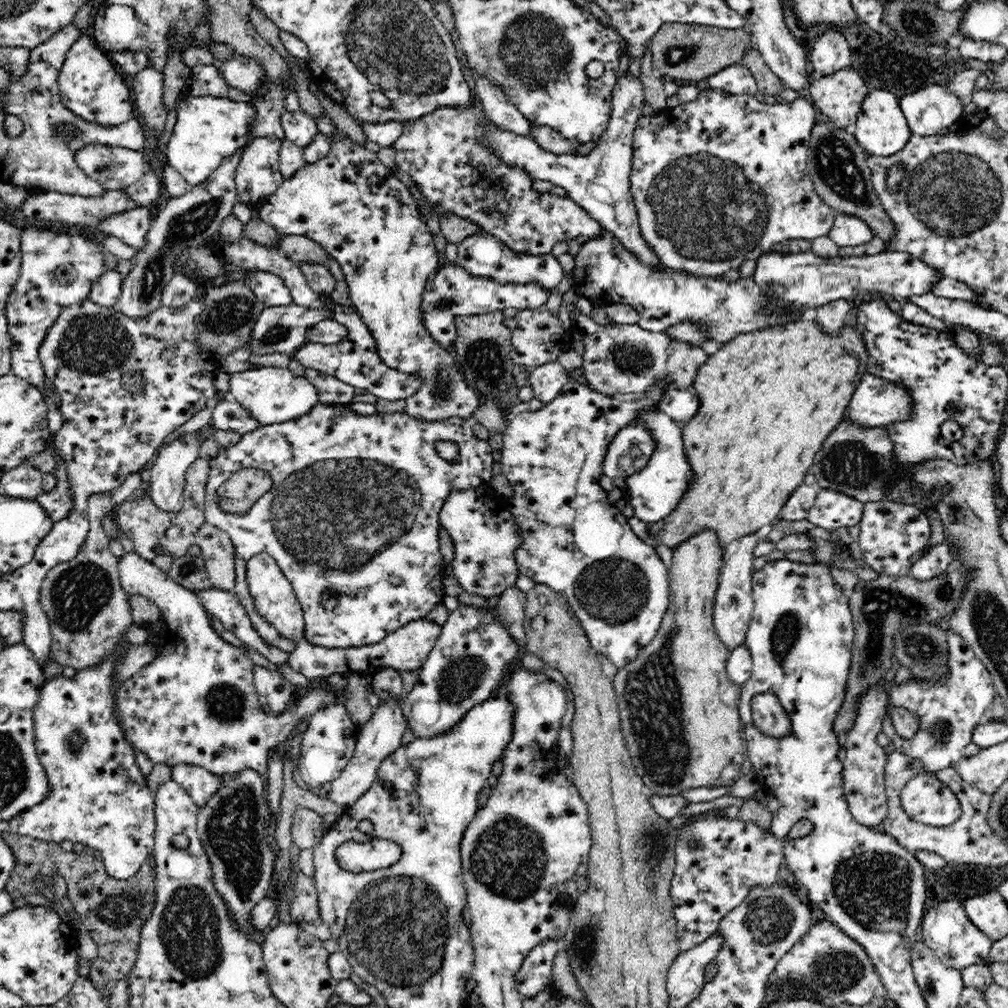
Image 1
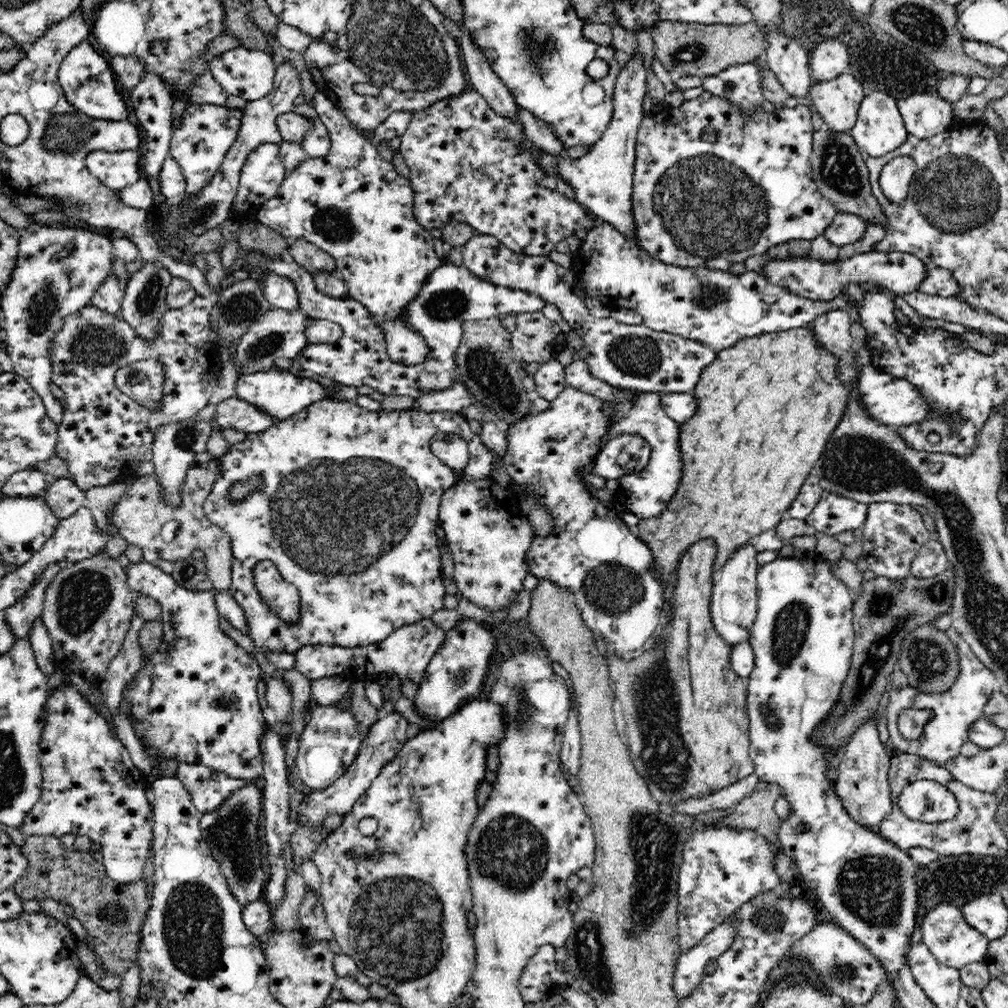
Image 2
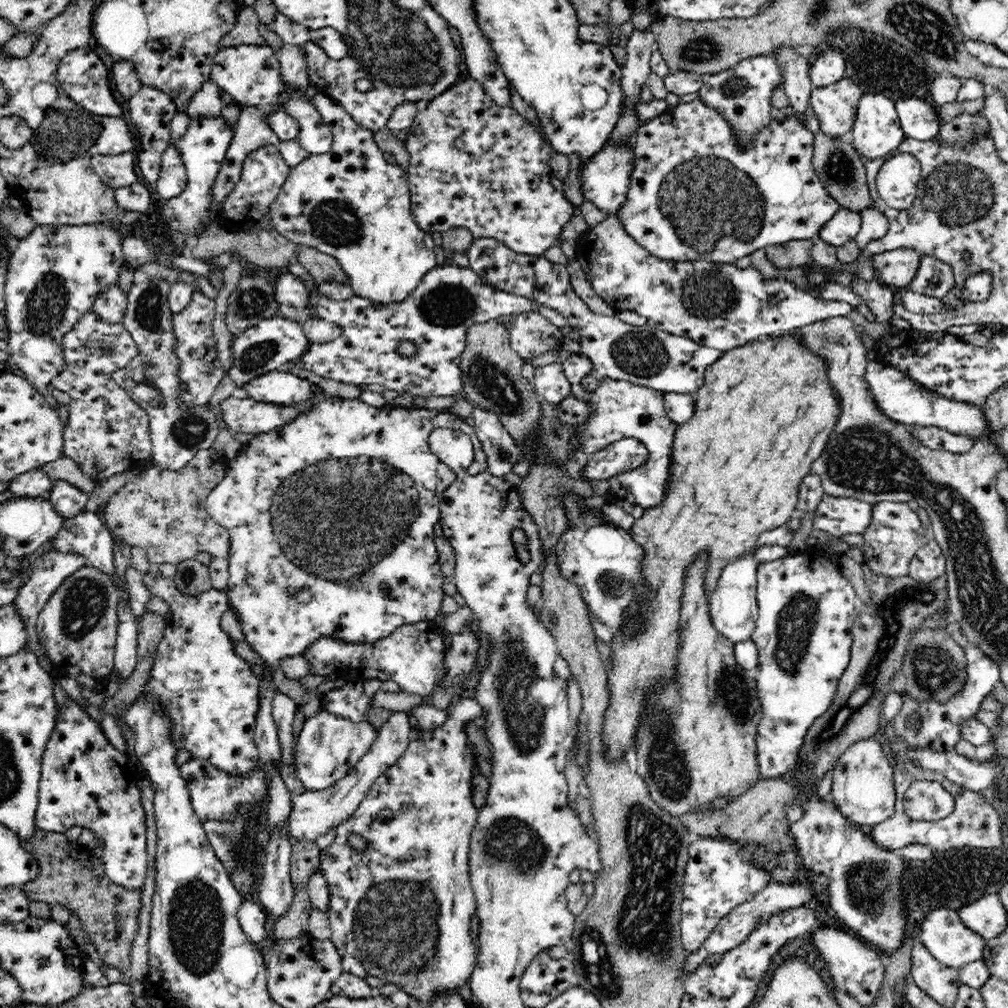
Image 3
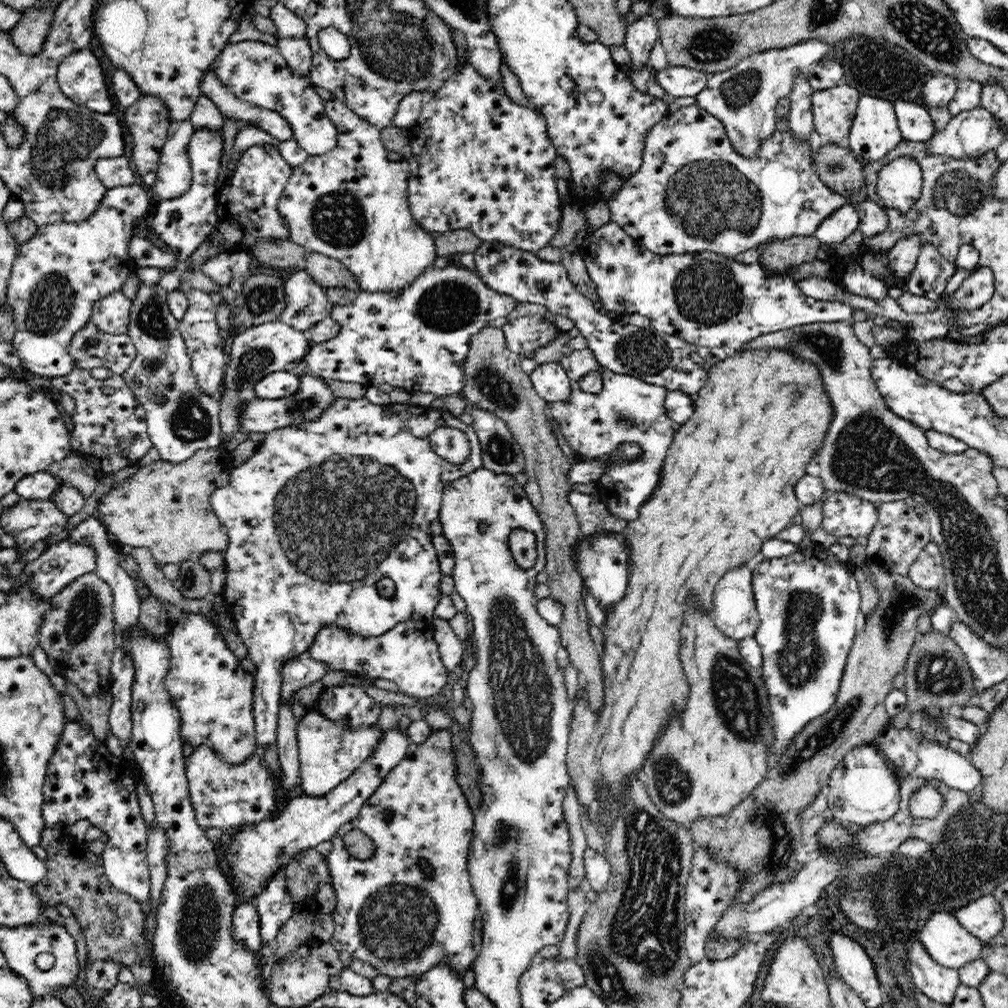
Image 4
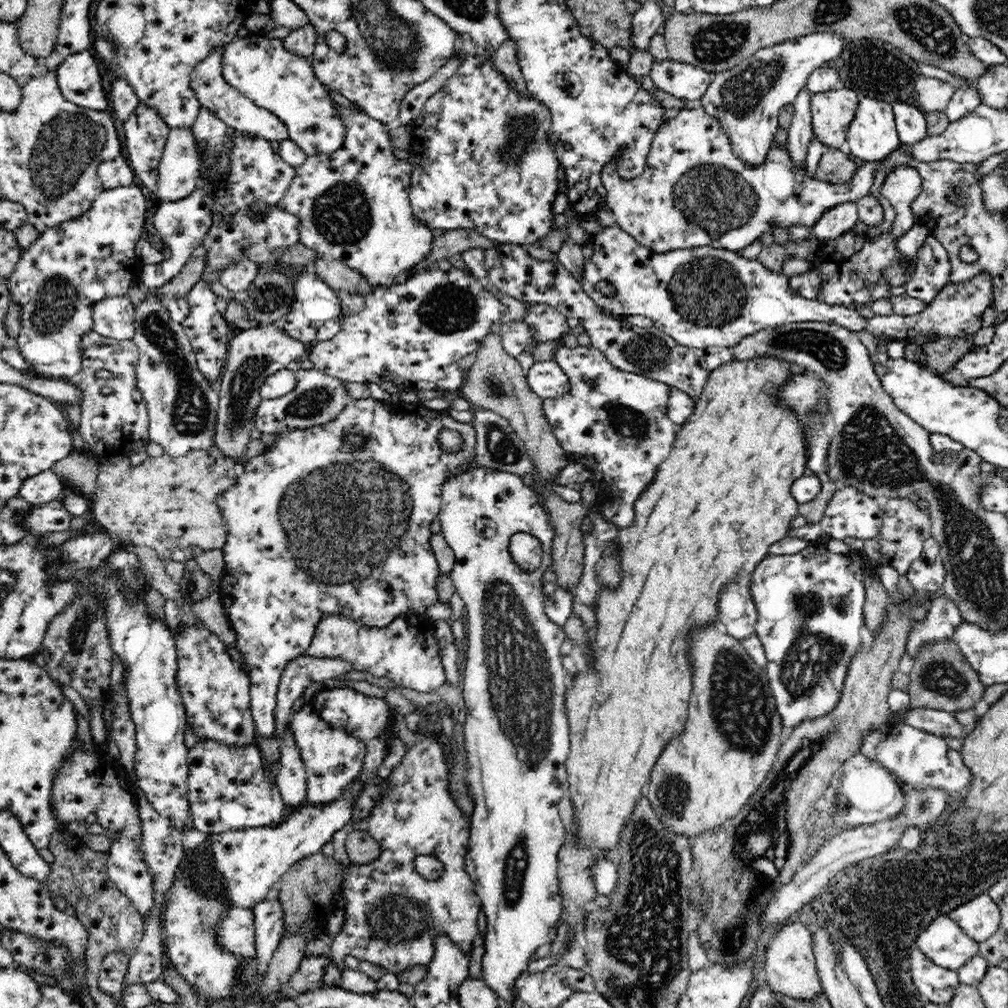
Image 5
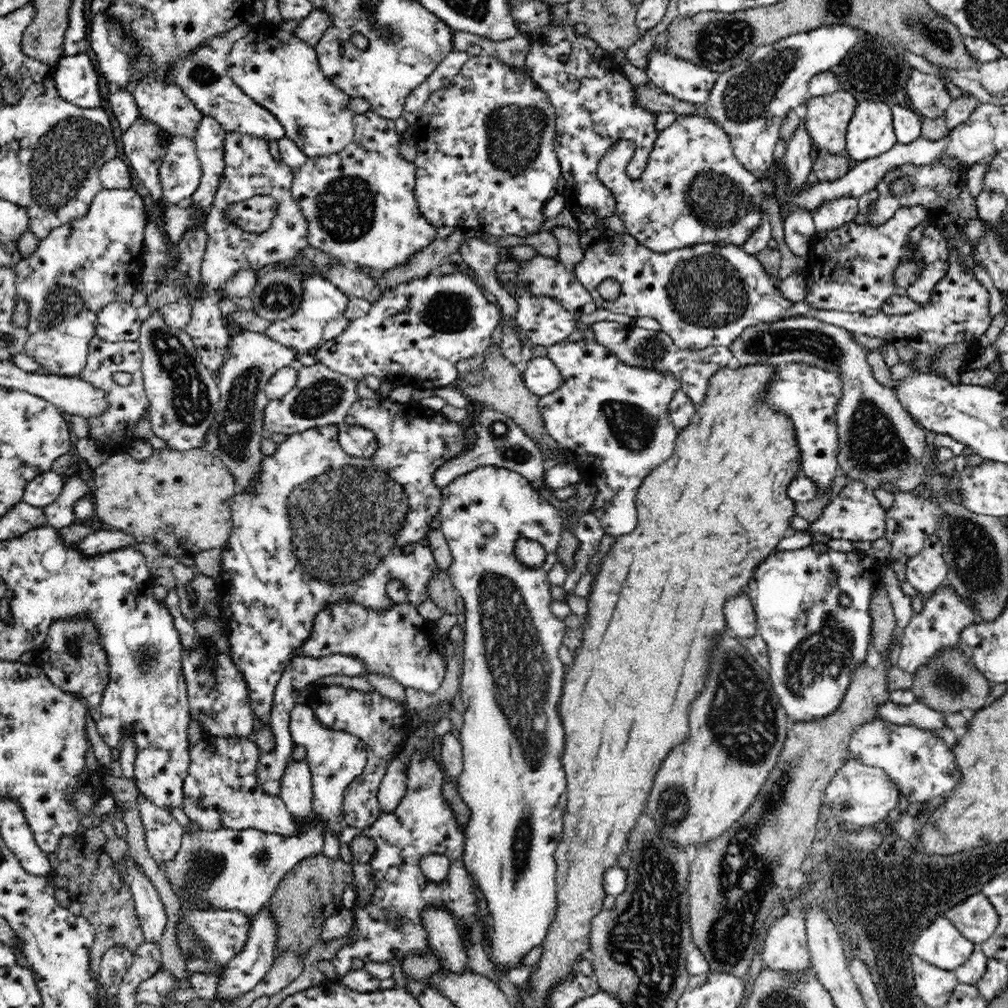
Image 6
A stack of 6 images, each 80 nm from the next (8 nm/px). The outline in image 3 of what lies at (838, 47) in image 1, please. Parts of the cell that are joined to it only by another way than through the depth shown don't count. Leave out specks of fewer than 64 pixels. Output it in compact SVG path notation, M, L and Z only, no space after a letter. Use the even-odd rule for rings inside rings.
M823 45L809 68L809 75L814 87L834 84L844 74L844 56L836 49Z

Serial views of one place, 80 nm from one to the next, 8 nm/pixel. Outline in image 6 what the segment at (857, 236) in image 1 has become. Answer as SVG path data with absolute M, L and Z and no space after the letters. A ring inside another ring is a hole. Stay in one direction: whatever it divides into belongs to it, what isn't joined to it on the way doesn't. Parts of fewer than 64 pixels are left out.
M840 196L839 199L828 200L828 204L816 208L813 214L815 229L818 232L834 230L848 222L854 222L859 212L859 200L856 198Z

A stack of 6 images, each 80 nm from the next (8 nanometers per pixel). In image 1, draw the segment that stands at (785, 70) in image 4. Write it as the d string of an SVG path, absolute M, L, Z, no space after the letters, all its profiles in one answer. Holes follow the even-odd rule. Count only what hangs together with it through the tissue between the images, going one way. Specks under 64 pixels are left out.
M742 64L726 65L716 74L709 76L706 82L713 91L732 96L737 93L751 93L755 96L758 91L752 71Z

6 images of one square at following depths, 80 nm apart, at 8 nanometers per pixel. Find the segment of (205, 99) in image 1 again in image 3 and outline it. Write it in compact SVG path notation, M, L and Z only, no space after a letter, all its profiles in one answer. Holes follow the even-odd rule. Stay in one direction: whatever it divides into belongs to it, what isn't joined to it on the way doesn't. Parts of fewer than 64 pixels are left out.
M222 114L218 118L190 118L186 134L174 142L186 167L187 186L180 196L168 199L161 208L162 222L170 234L172 252L183 254L186 238L189 236L198 238L206 228L217 223L211 212L213 185L220 173L234 131L235 123L222 117Z

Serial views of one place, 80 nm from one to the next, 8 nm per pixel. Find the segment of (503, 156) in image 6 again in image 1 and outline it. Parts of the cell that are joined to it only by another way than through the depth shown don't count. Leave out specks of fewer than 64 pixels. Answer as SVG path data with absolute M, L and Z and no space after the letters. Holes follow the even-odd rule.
M474 102L474 108L468 108L468 110L455 110L455 108L452 107L440 107L439 110L432 111L430 115L424 115L420 119L403 123L404 130L402 130L400 138L392 144L392 147L396 152L395 164L401 171L410 175L412 182L418 190L420 190L420 194L424 196L423 201L427 200L428 204L430 204L428 208L420 208L421 211L424 210L426 212L436 213L438 214L439 220L441 215L456 215L462 219L470 220L472 223L477 224L482 232L498 238L501 243L506 245L506 247L510 248L512 251L533 256L549 254L556 243L576 239L578 236L584 236L588 238L588 240L592 240L600 239L605 235L605 229L603 226L596 220L593 220L576 202L573 202L568 197L550 194L549 192L544 192L544 194L542 192L536 192L536 190L532 188L532 178L524 175L524 173L518 171L517 168L508 169L505 164L501 164L501 162L495 158L495 154L491 154L487 148L479 146L479 144L477 144L477 138L490 124L495 125L493 124L492 119L488 118L488 115L485 114L483 105L478 104L478 102Z

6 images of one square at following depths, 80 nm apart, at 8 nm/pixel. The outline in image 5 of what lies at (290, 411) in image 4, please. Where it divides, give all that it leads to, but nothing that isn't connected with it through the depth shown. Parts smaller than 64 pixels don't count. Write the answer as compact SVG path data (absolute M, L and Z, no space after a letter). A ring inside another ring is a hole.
M299 369L295 372L296 386L292 392L276 399L262 399L253 410L252 424L260 432L284 432L286 429L304 429L312 425L324 424L333 419L344 408L350 399L344 381L334 379L322 371L313 369Z

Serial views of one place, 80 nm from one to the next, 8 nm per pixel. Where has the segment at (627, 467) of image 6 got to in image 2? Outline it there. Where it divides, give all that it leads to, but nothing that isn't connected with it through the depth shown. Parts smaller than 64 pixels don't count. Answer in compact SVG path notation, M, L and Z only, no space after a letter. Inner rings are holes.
M581 358L565 366L565 381L572 388L583 389L592 396L609 402L615 407L615 417L605 436L609 441L620 434L639 434L651 448L648 464L638 473L624 475L619 479L619 488L626 490L628 499L621 506L635 514L639 519L650 519L660 516L671 502L671 496L682 478L683 461L680 457L679 434L681 423L672 420L662 408L660 394L655 392L629 391L608 385L590 373L590 367Z

